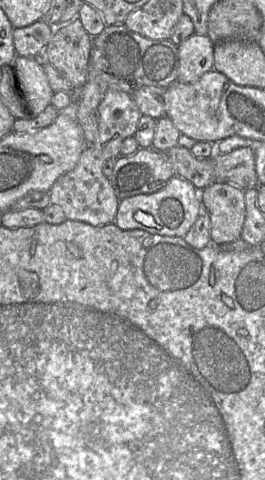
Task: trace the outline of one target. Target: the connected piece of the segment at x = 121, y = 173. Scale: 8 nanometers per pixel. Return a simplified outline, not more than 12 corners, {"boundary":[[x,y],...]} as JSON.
{"boundary":[[164,152],[119,156],[108,176],[117,197],[150,194],[175,176]]}

